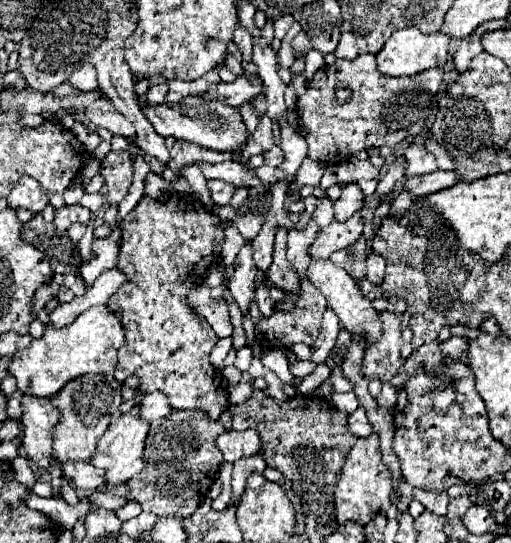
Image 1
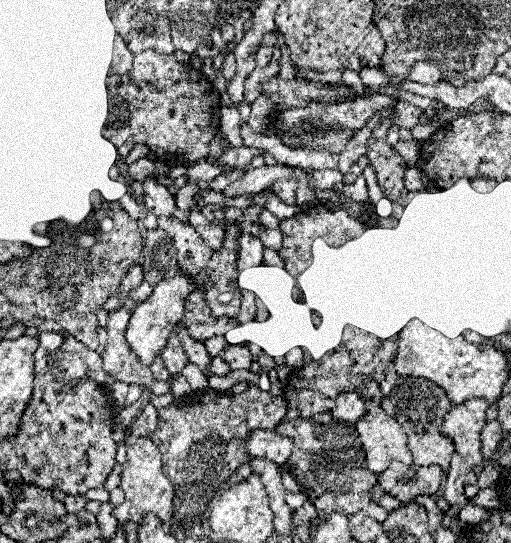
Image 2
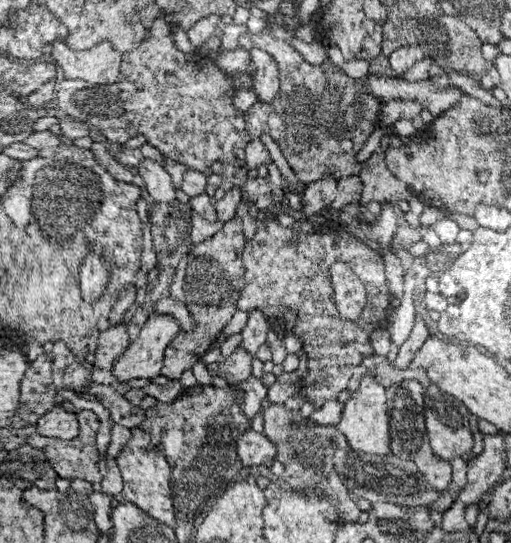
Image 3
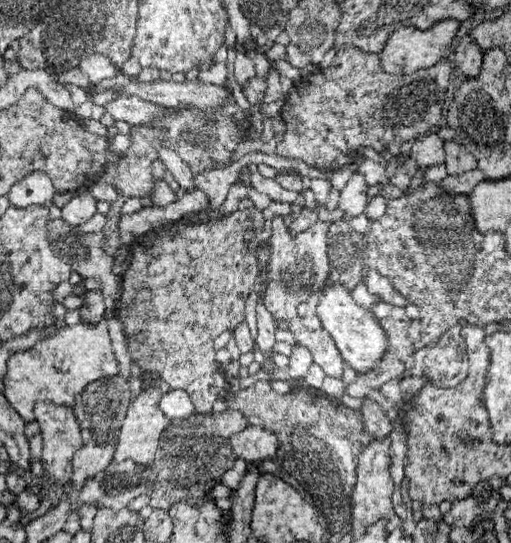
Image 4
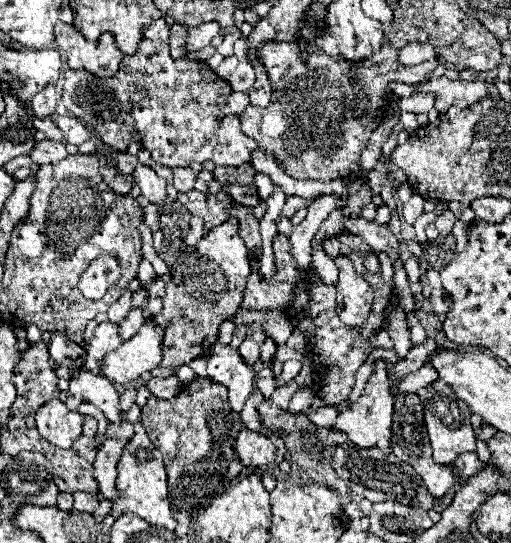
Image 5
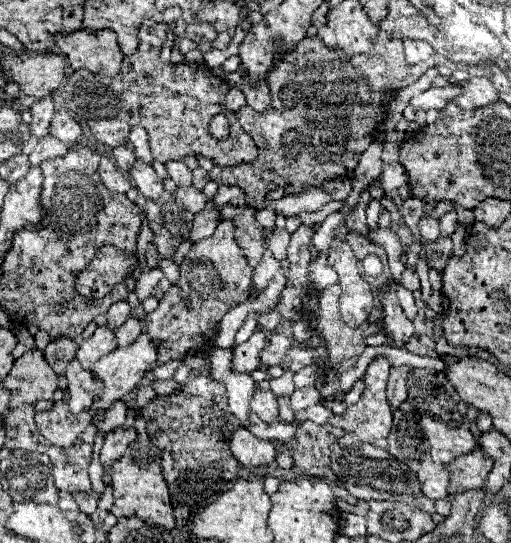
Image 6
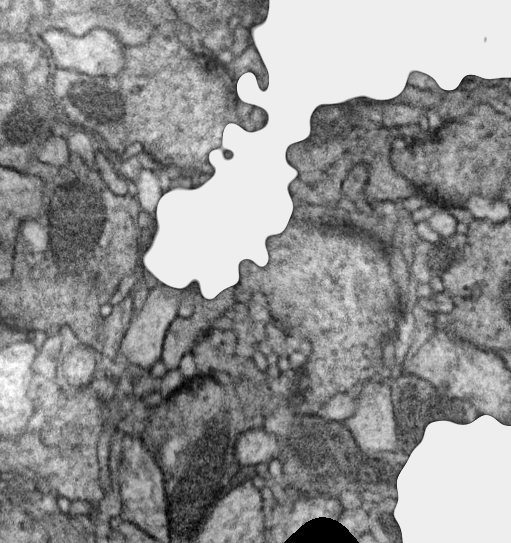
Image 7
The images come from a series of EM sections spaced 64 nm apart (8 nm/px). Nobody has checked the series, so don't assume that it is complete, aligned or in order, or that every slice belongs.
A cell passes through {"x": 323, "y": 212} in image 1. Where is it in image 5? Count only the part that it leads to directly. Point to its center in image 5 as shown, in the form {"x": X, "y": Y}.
{"x": 185, "y": 179}

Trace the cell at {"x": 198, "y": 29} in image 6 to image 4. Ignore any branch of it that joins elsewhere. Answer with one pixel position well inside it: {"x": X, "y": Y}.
{"x": 296, "y": 58}

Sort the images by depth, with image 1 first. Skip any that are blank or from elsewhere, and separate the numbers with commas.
1, 2, 4, 7, 3, 5, 6

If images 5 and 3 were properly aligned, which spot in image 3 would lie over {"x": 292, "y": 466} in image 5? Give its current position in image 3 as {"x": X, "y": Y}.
{"x": 287, "y": 466}

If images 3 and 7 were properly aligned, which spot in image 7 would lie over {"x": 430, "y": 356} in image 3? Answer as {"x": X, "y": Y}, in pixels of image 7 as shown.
{"x": 438, "y": 359}

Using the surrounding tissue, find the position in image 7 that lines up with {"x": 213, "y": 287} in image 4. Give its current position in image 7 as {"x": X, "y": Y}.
{"x": 310, "y": 288}

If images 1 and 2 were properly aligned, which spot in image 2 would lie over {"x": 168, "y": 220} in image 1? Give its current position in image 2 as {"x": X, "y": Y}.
{"x": 342, "y": 220}

